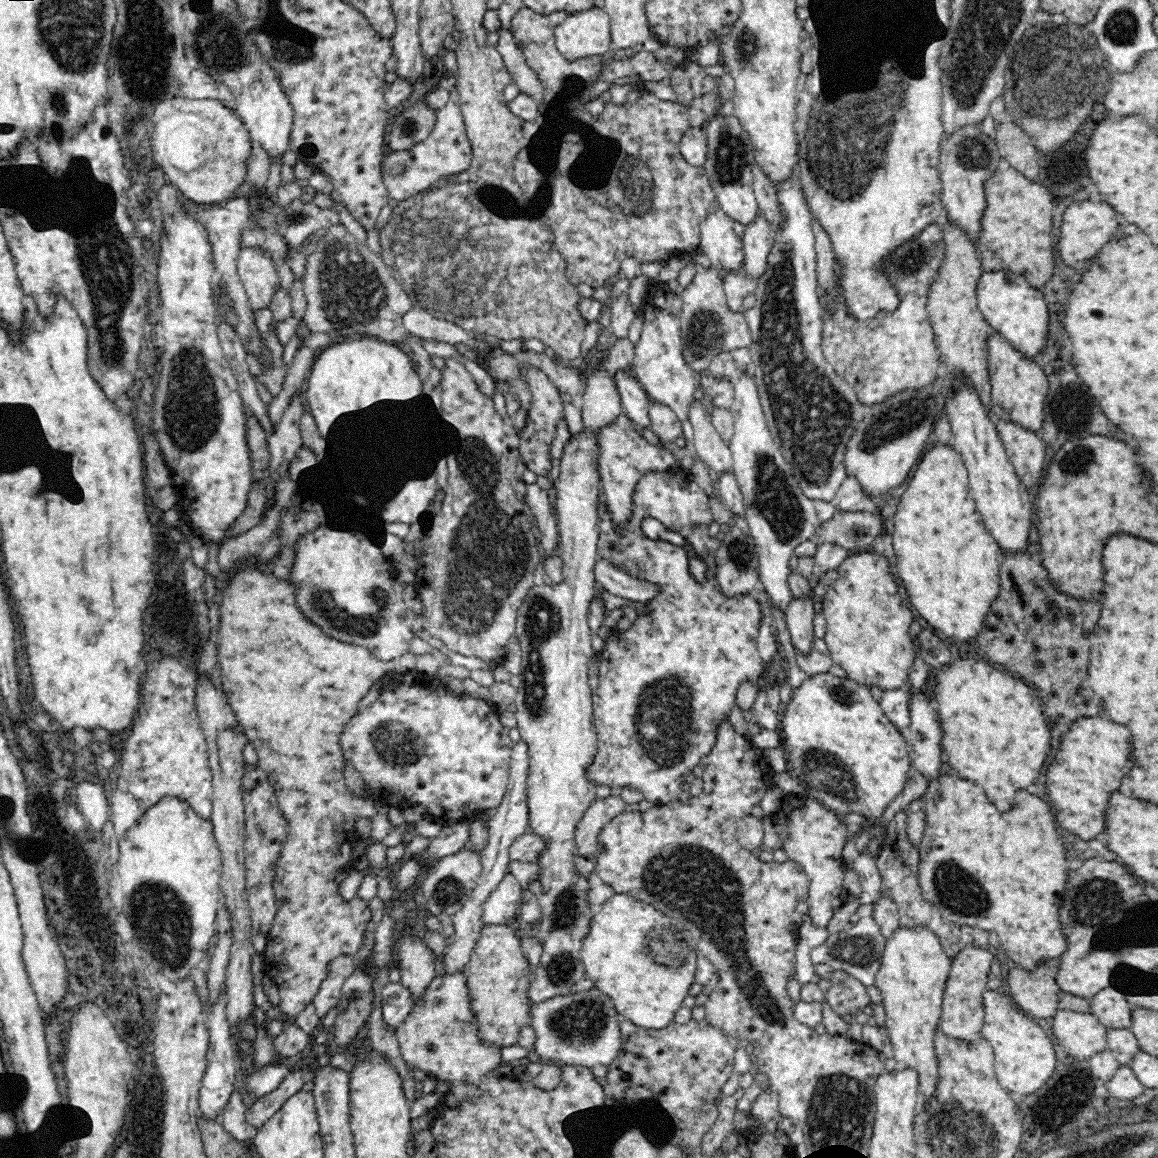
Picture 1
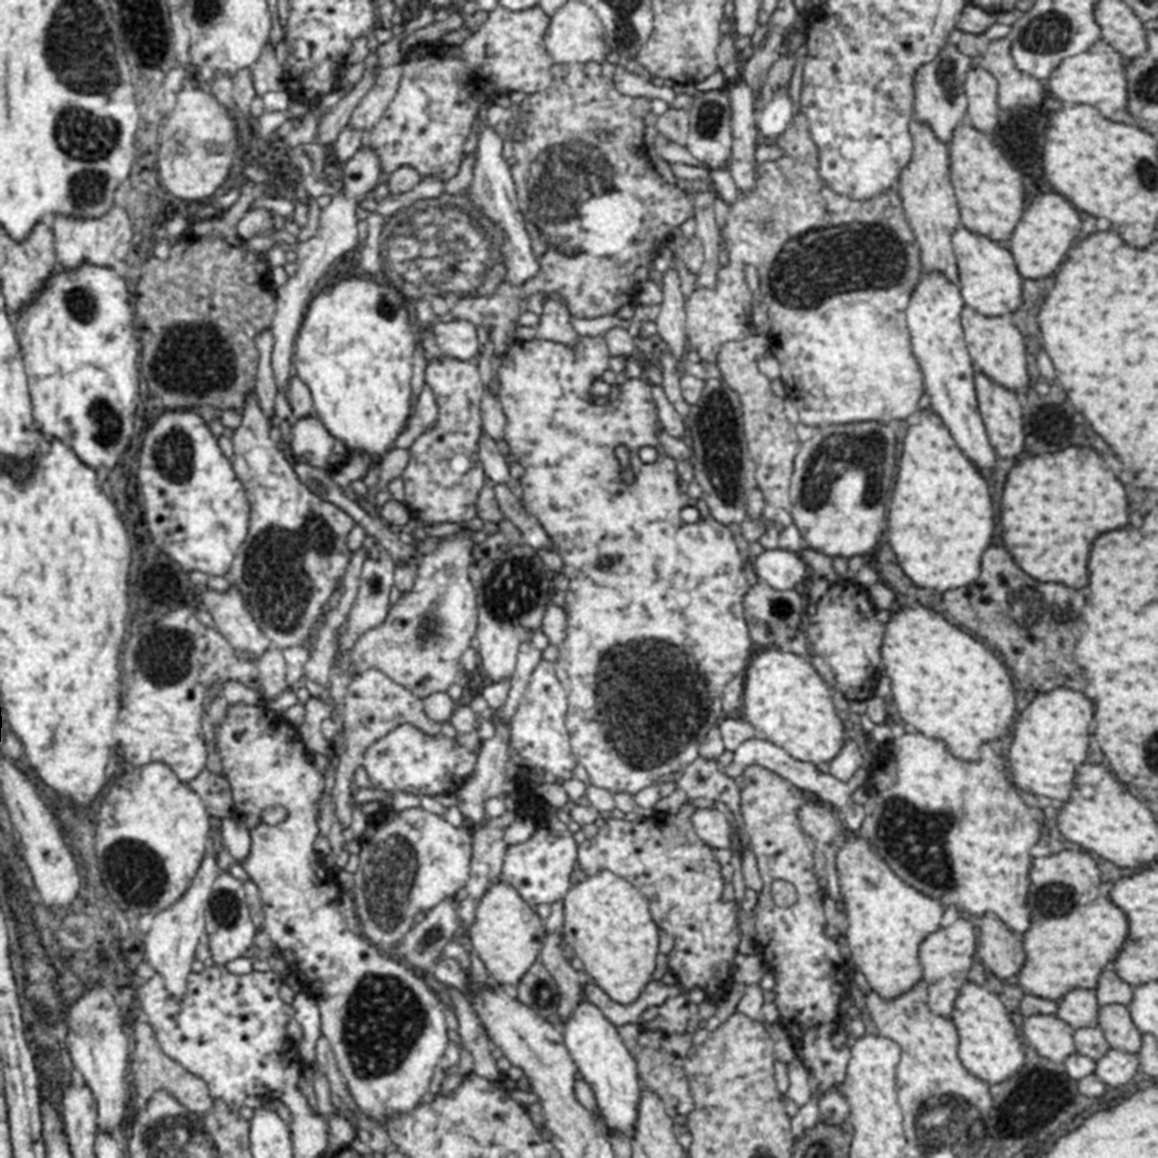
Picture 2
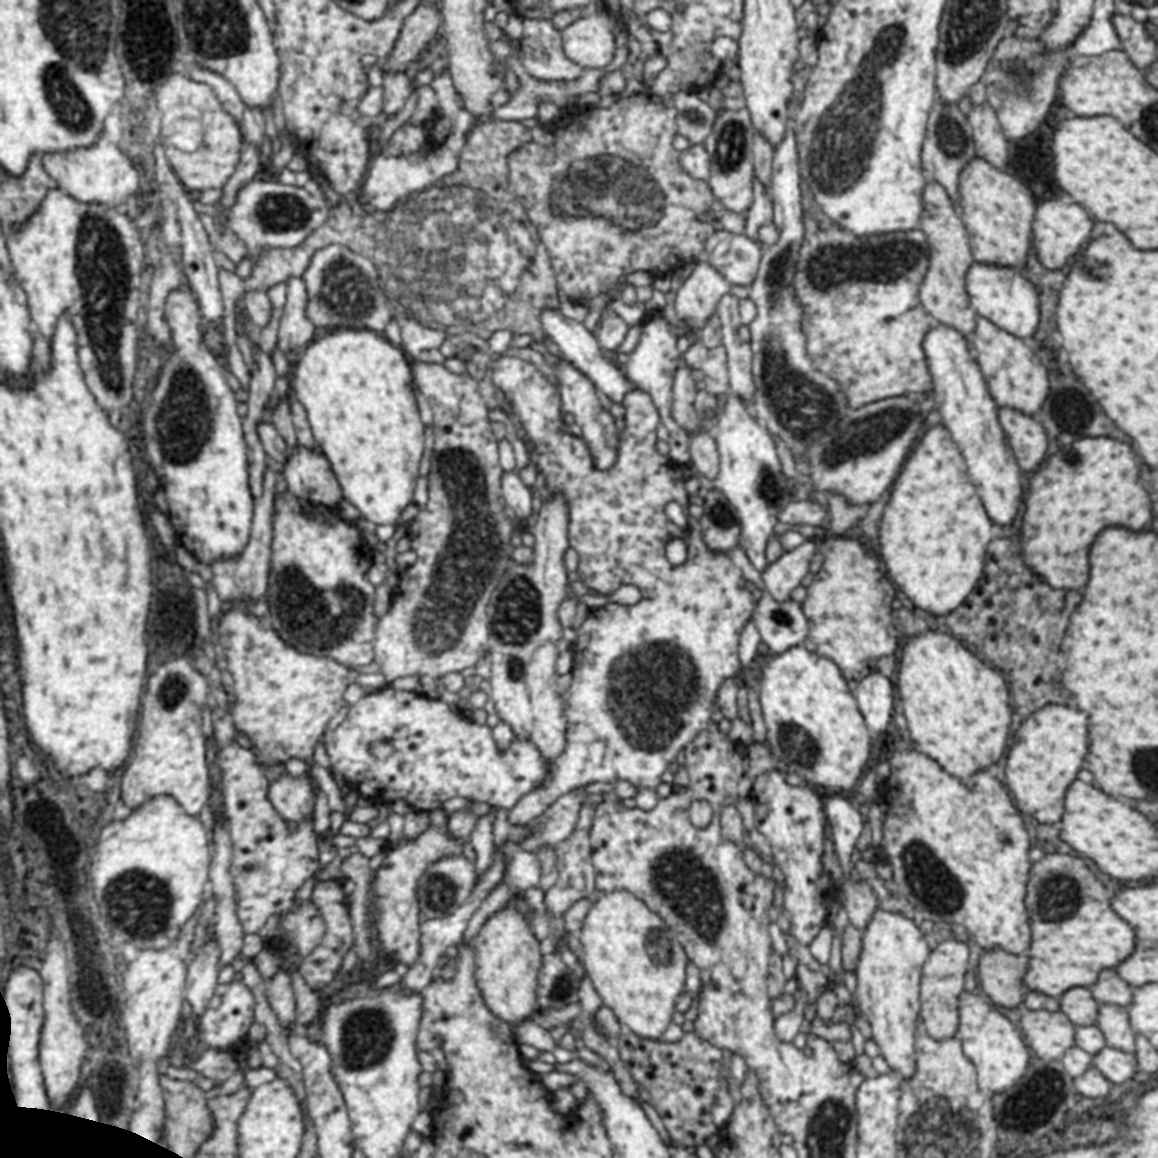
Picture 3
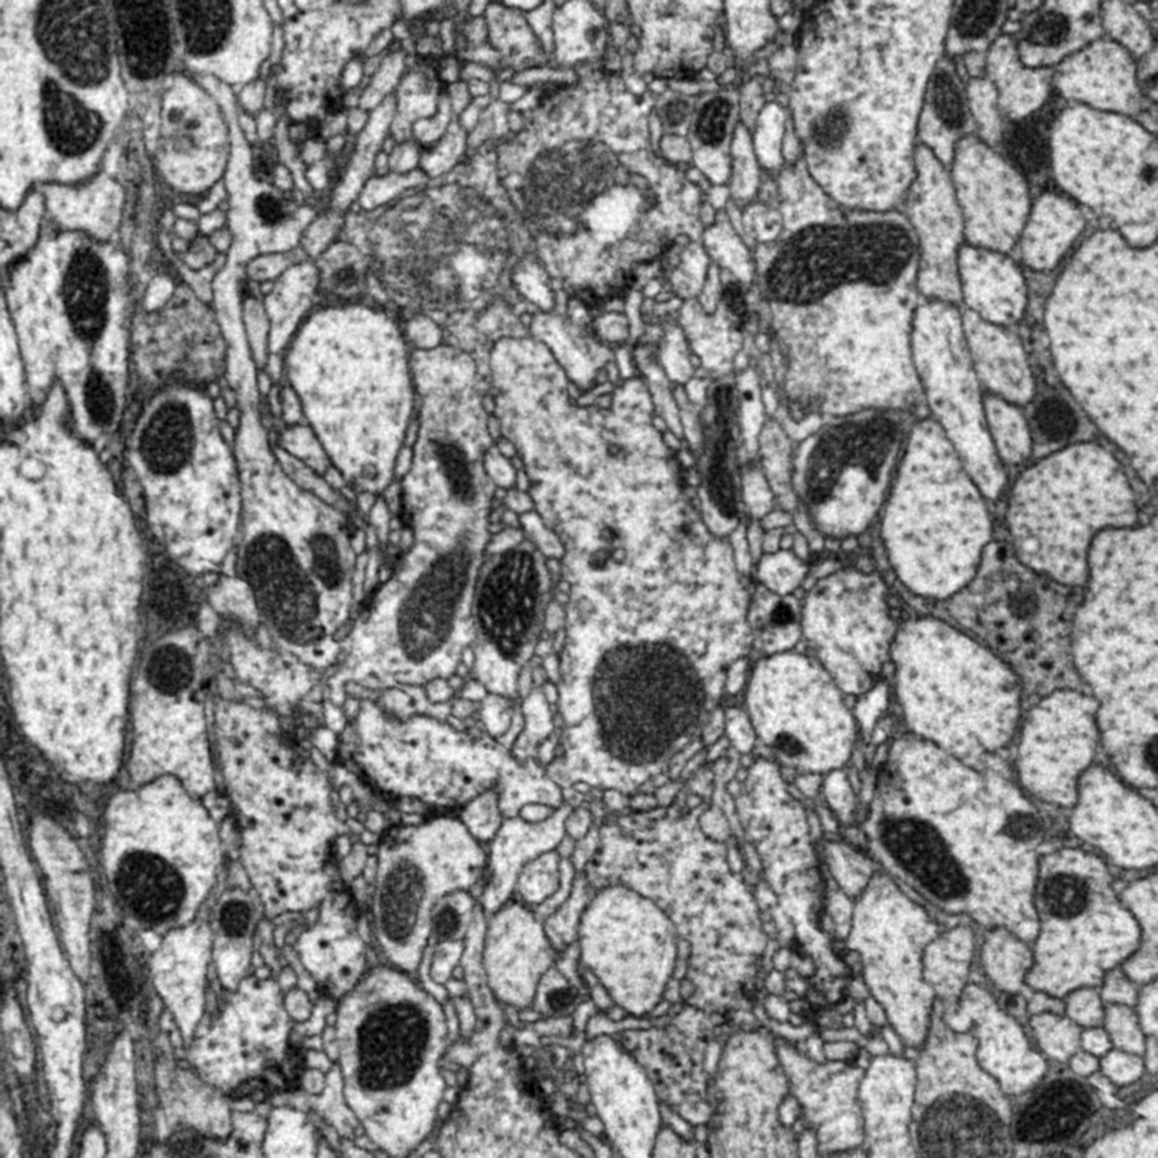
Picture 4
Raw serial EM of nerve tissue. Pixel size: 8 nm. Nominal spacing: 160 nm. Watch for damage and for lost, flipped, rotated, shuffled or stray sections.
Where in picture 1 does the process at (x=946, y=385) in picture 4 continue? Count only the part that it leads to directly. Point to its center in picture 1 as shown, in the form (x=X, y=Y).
(x=1007, y=509)

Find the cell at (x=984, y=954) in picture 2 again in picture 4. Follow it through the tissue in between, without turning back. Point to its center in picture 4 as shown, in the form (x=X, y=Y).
(x=1006, y=958)

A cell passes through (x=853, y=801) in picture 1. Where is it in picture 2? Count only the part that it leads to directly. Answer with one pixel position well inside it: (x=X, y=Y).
(x=786, y=702)

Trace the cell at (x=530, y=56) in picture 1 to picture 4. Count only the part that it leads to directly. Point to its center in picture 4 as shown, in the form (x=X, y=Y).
(x=541, y=20)

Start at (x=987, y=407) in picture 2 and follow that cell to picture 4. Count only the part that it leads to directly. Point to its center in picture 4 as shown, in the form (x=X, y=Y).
(x=1014, y=441)

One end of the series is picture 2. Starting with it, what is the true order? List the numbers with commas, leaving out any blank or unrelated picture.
2, 4, 3, 1

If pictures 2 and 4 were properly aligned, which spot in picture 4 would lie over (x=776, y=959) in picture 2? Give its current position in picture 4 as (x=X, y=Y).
(x=783, y=963)

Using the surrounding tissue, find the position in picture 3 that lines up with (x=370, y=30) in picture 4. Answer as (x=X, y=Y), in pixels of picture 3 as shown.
(x=368, y=30)

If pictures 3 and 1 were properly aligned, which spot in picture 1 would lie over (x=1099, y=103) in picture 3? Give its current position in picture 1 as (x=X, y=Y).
(x=1124, y=100)

